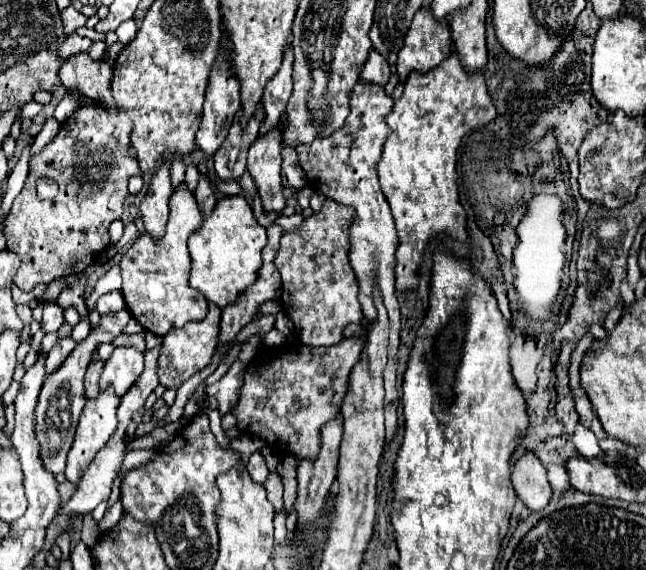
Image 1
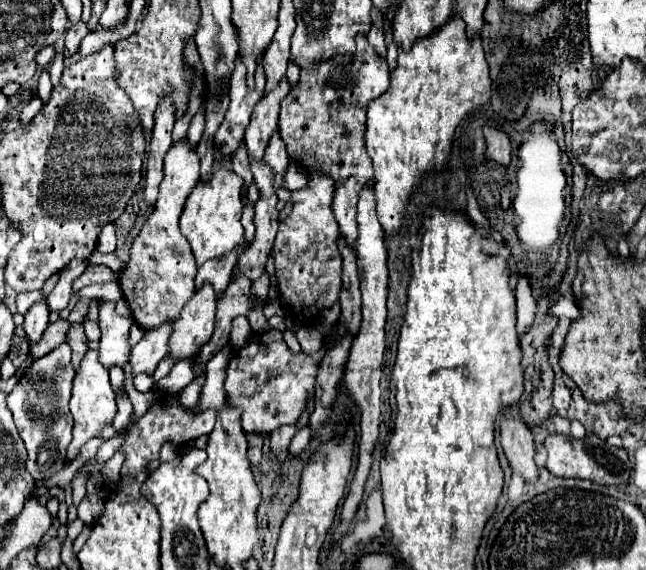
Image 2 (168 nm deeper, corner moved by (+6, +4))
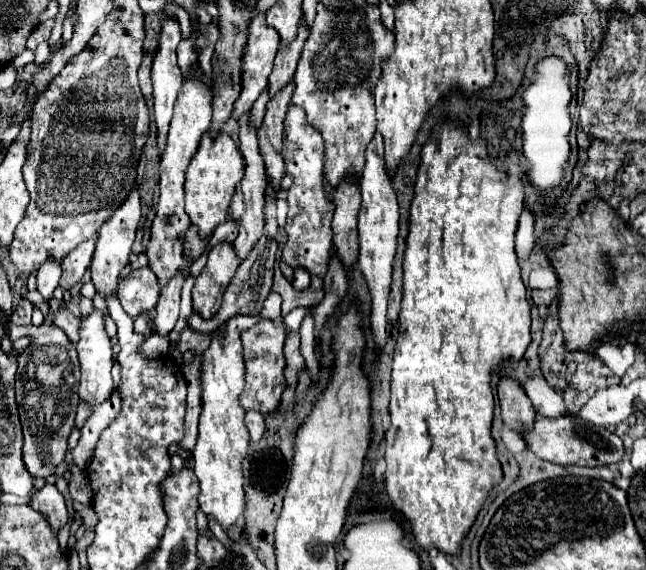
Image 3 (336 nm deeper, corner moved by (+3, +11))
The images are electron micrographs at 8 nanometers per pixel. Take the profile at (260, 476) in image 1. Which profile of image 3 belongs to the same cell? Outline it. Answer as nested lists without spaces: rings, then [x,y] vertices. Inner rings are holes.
[[[247,410],[245,412],[245,426],[251,434],[251,442],[259,442],[261,436],[263,436],[263,428],[265,428],[265,422],[263,422],[263,414],[255,412],[255,410]]]

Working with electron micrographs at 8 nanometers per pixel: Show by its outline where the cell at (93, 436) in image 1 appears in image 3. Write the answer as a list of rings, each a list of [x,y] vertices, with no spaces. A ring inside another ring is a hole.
[[[93,310],[89,316],[83,316],[81,328],[79,328],[79,342],[77,342],[77,354],[81,362],[81,380],[79,380],[79,396],[87,400],[91,406],[101,404],[107,400],[113,392],[113,380],[111,380],[111,338],[105,330],[105,314],[101,310]]]

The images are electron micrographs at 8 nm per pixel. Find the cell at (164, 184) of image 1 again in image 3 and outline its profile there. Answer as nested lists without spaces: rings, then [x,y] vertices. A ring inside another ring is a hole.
[[[169,14],[169,20],[163,22],[163,32],[159,40],[159,48],[151,68],[153,80],[153,96],[155,96],[155,122],[159,136],[159,152],[163,152],[167,142],[167,128],[173,116],[175,96],[179,94],[181,70],[177,66],[175,48],[181,42],[181,30],[175,14]]]

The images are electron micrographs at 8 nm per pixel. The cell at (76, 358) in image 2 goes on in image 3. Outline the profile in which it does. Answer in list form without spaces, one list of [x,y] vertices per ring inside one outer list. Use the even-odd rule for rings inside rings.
[[[59,308],[57,314],[53,316],[53,324],[55,324],[57,328],[61,328],[61,330],[69,336],[69,340],[71,340],[73,344],[77,344],[77,340],[79,340],[79,320],[81,320],[81,318],[73,316],[69,308]]]

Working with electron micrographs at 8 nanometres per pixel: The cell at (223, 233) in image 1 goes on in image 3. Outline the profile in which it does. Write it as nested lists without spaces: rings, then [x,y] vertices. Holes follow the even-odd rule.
[[[207,132],[203,134],[199,150],[195,152],[185,172],[187,174],[185,176],[185,210],[191,222],[197,226],[199,236],[209,238],[221,222],[229,220],[231,196],[235,192],[237,182],[243,178],[243,170],[245,170],[243,156],[239,154],[239,148],[235,146],[229,134],[221,132],[215,138]]]

